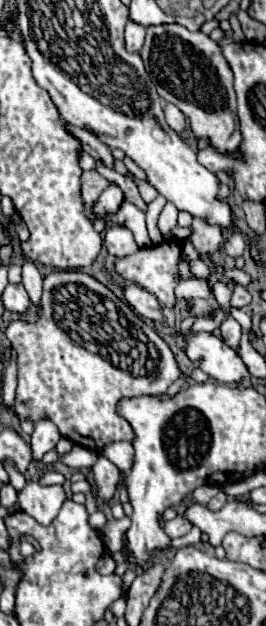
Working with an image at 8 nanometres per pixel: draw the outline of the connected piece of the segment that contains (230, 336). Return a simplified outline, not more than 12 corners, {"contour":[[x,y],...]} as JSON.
{"contour":[[231,314],[221,324],[223,340],[239,352],[241,326]]}

